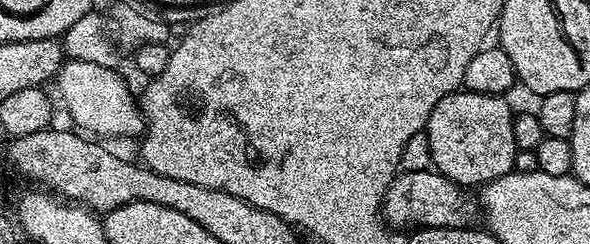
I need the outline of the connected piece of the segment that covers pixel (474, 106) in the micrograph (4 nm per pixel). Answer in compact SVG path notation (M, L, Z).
M454 91L432 113L426 122L428 145L432 145L432 164L444 177L467 189L478 189L514 170L515 145L512 125L515 112L510 111L501 95Z

